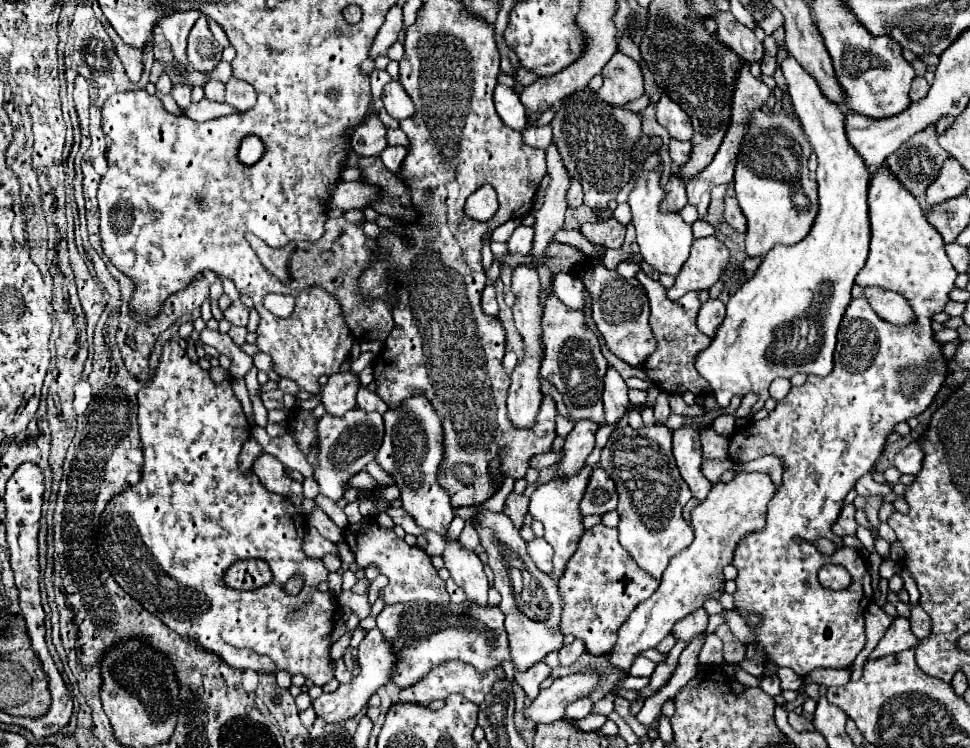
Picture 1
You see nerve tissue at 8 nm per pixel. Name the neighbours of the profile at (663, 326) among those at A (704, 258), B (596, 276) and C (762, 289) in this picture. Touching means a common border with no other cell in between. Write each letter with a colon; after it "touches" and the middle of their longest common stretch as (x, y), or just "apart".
A: touches (679, 298)
B: touches (648, 319)
C: touches (698, 371)

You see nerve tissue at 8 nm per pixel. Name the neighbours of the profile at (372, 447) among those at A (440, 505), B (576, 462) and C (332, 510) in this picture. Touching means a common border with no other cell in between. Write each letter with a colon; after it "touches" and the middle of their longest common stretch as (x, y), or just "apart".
A: touches (382, 437)
B: apart
C: touches (327, 497)

